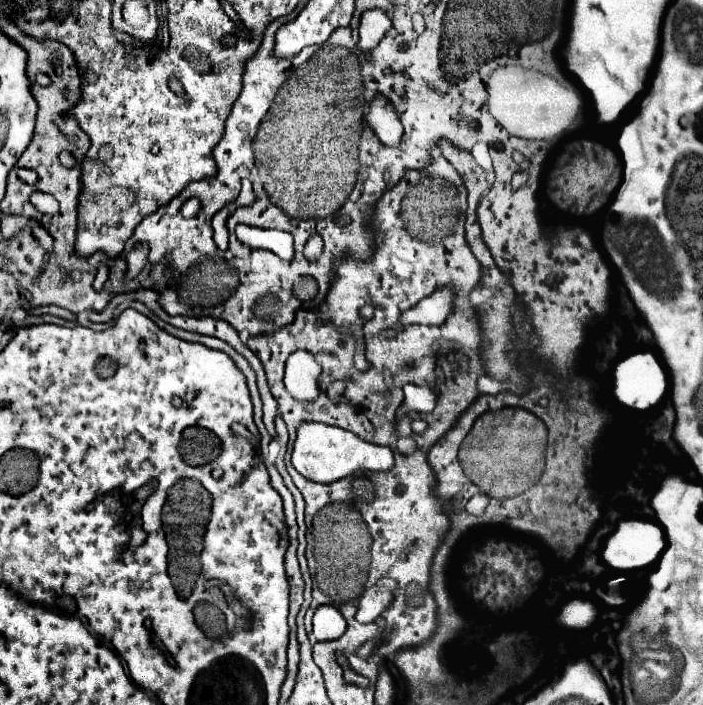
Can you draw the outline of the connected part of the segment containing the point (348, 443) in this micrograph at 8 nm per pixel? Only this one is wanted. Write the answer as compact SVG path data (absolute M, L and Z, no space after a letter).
M305 422L297 428L297 440L293 446L291 462L295 470L307 480L329 484L345 476L351 476L359 470L369 470L369 472L389 470L393 466L393 452L387 446L365 442L349 430L343 430L337 426L325 426L319 422Z

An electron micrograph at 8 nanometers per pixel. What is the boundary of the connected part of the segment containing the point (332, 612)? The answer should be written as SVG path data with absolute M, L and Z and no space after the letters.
M333 606L317 608L317 612L313 616L313 634L315 636L343 636L345 628L347 628L345 618L341 616L341 612L337 612L337 608L333 608Z

